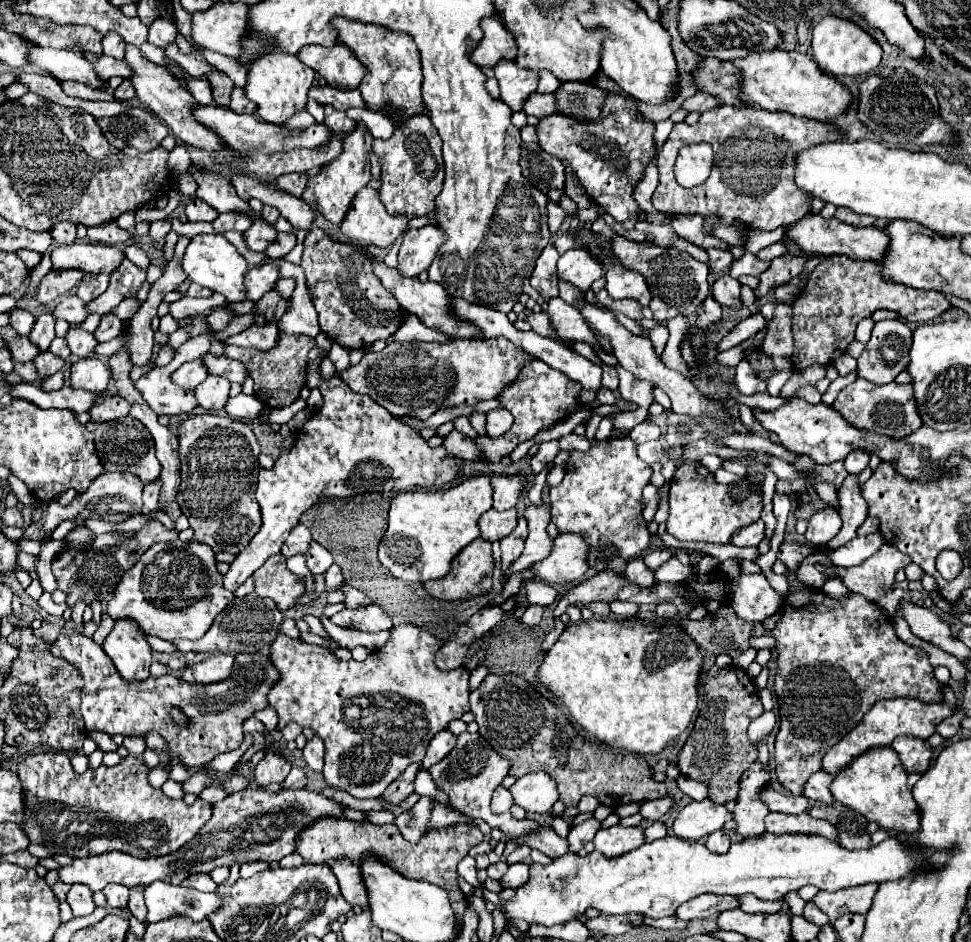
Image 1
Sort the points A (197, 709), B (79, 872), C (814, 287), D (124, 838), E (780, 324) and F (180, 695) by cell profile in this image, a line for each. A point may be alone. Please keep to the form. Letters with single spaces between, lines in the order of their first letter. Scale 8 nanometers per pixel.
A F
B
C
D
E

